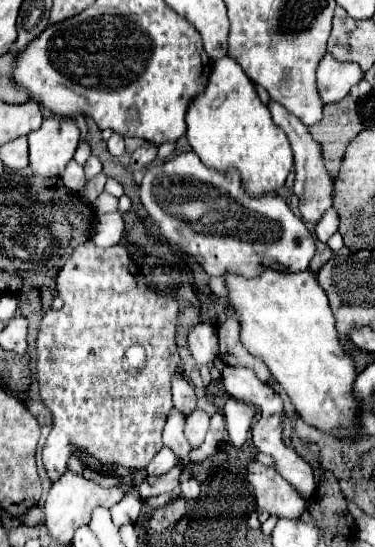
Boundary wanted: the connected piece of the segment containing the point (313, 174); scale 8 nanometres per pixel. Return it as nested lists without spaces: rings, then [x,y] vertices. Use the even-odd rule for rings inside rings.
[[[271,101],[269,111],[273,115],[275,125],[283,129],[283,133],[287,135],[291,149],[293,149],[293,157],[295,157],[295,195],[299,197],[299,211],[301,211],[303,219],[317,223],[323,217],[323,213],[327,209],[331,209],[331,205],[333,205],[333,177],[325,169],[321,145],[317,145],[317,141],[309,135],[309,127],[303,125],[295,115],[291,115],[279,103]]]

